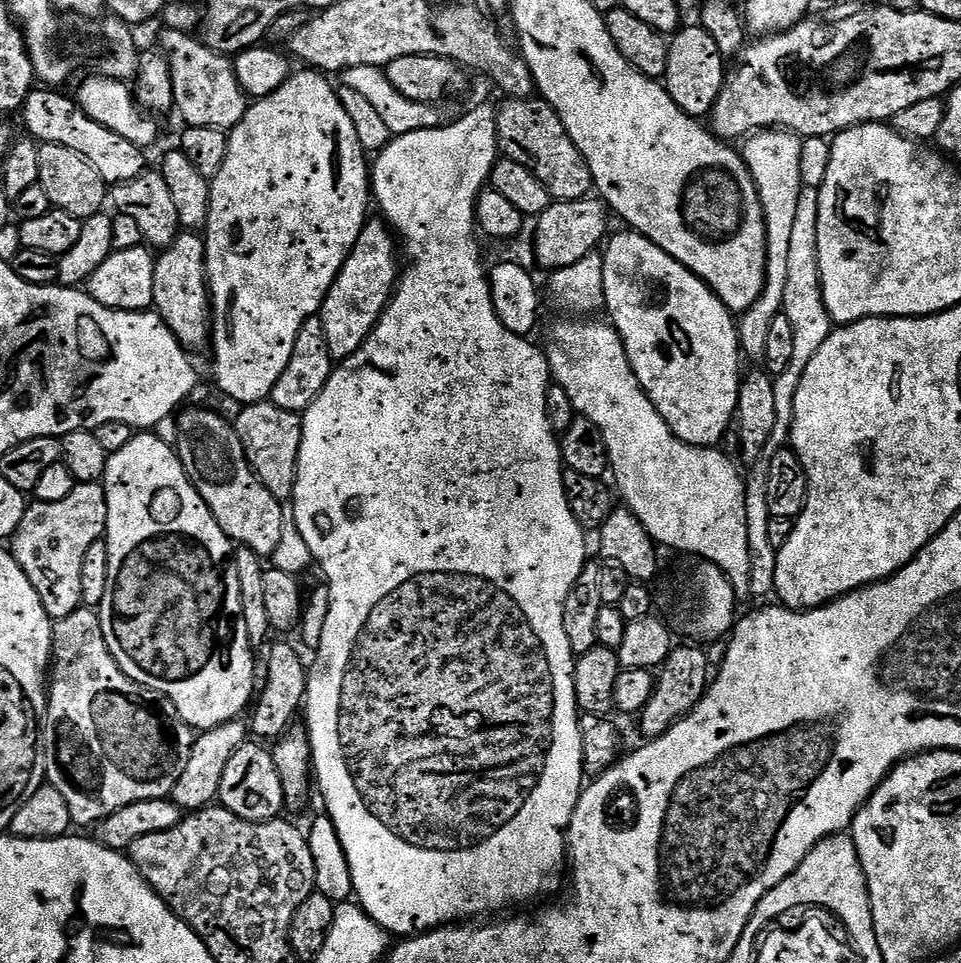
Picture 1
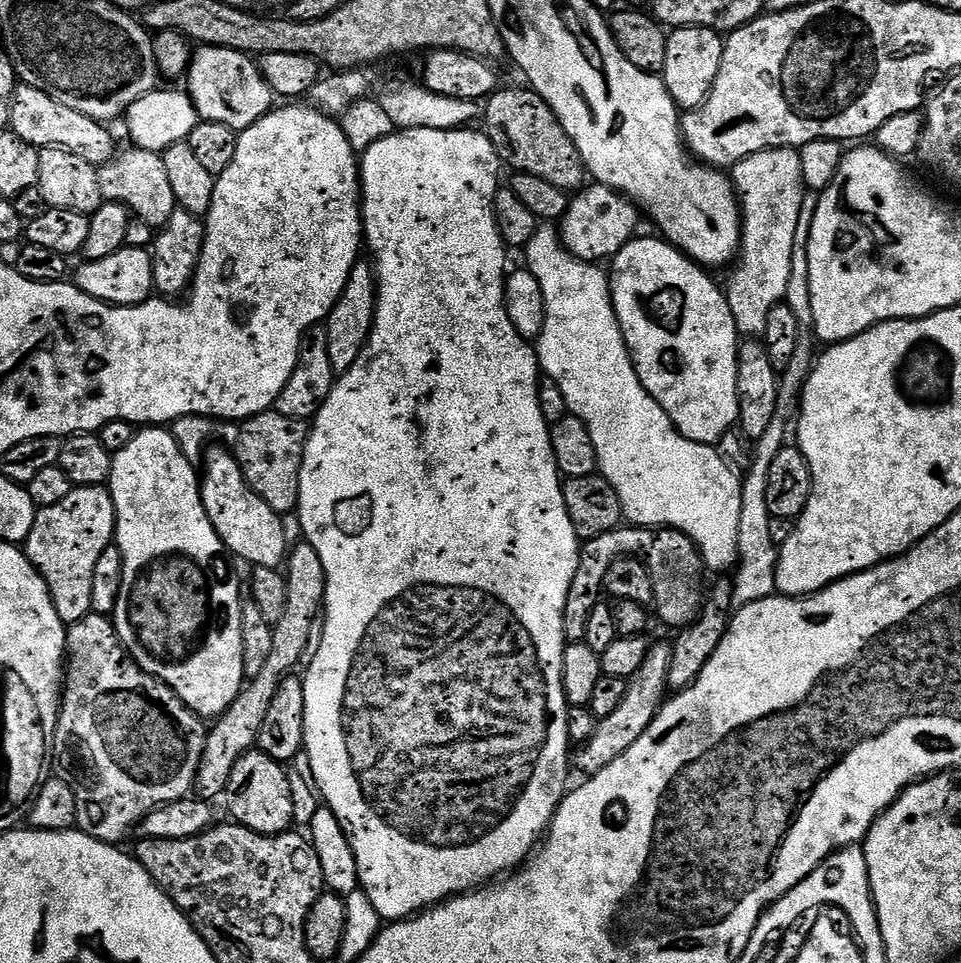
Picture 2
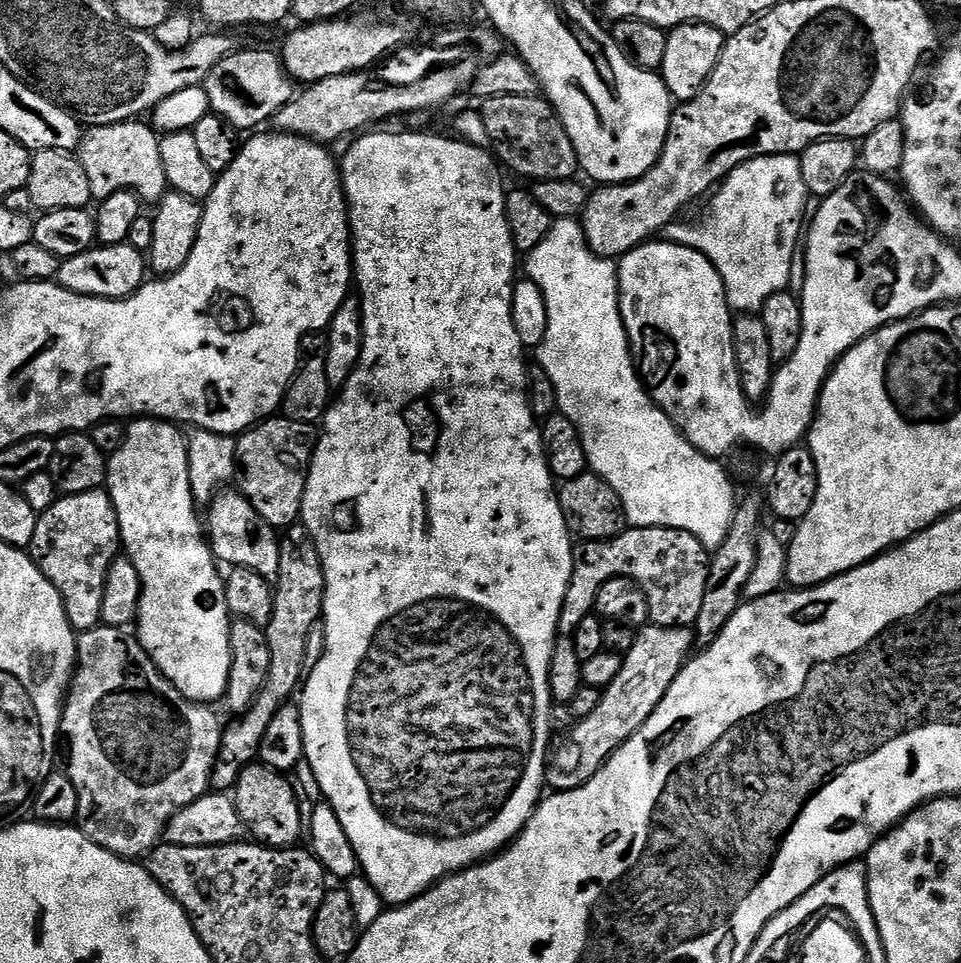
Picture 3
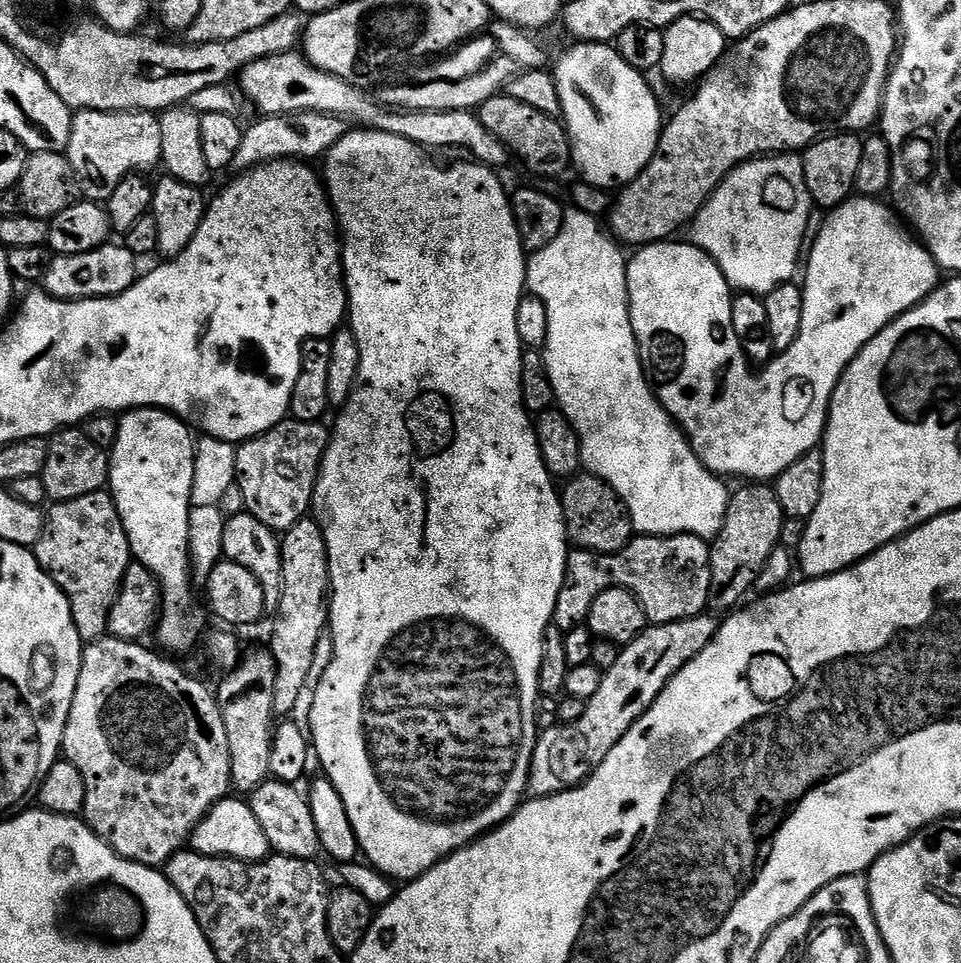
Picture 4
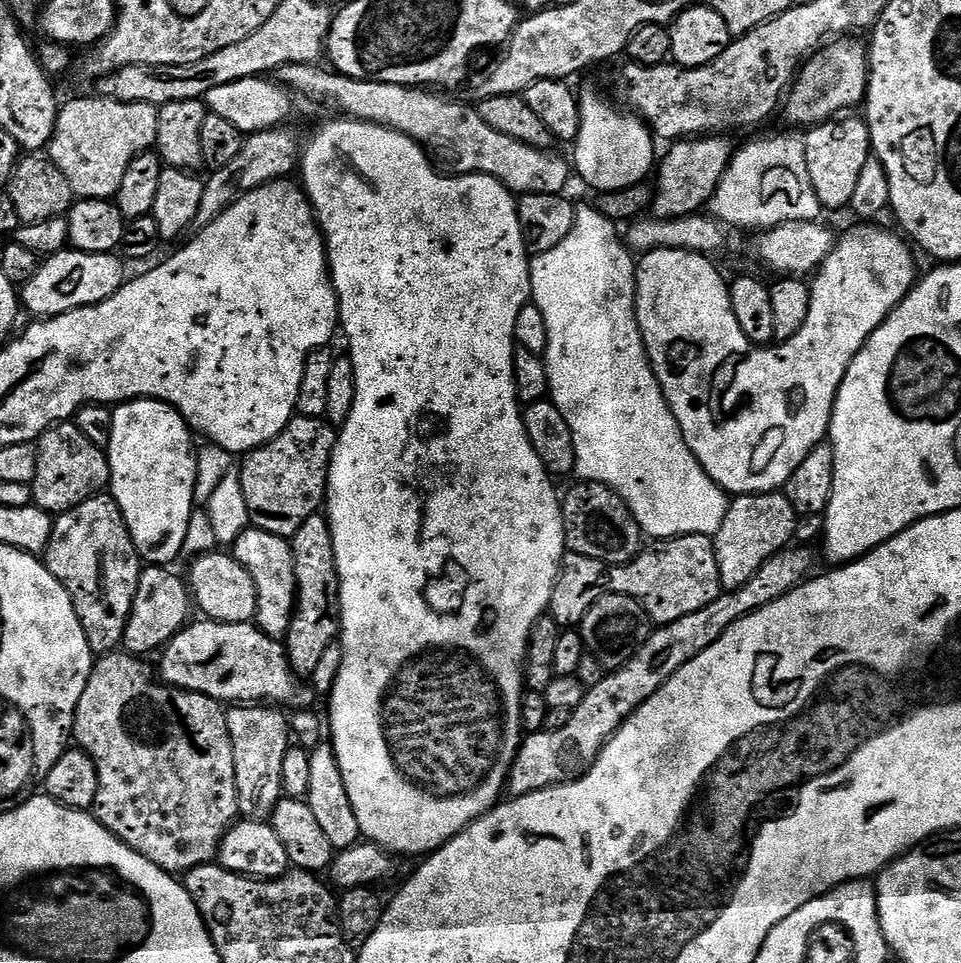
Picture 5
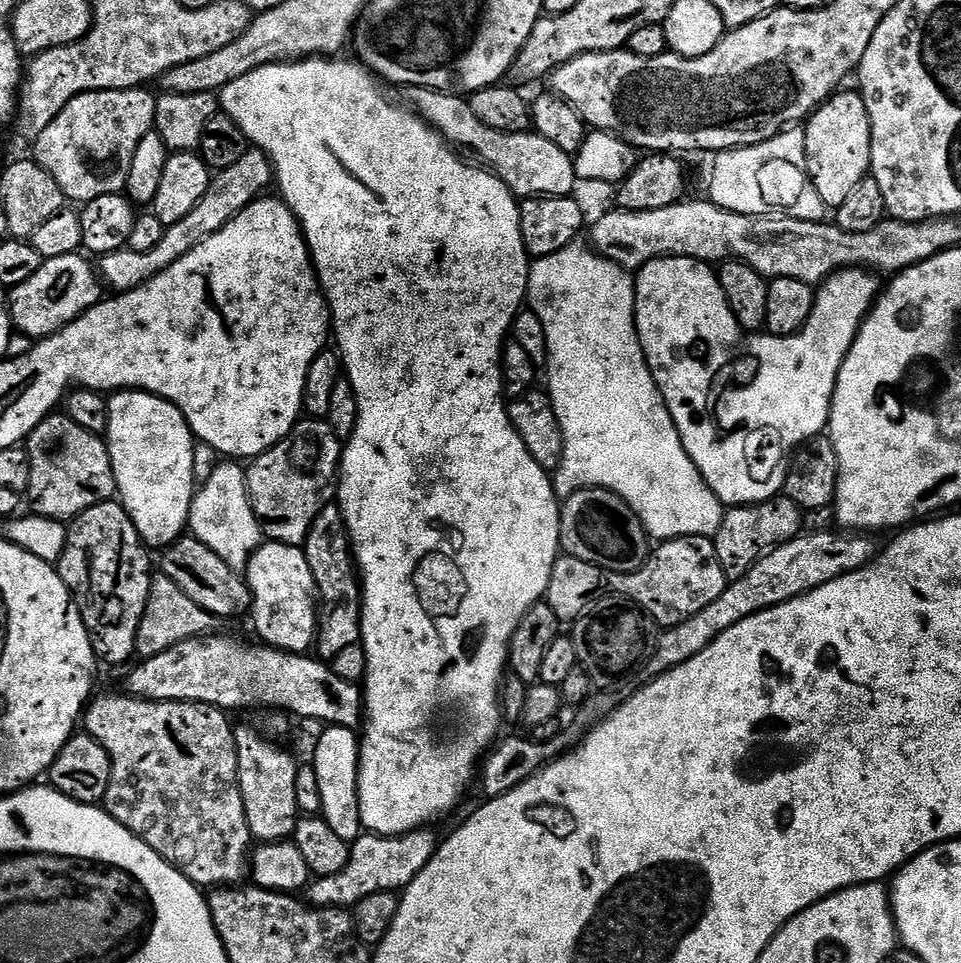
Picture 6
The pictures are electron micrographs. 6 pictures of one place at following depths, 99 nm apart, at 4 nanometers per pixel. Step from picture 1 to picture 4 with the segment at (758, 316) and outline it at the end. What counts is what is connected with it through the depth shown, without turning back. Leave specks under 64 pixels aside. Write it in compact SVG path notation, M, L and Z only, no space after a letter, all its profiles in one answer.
M769 154L735 168L712 191L700 213L692 219L690 242L695 248L708 254L722 270L726 282L737 293L752 292L755 296L765 297L770 290L797 279L802 253L806 248L804 235L808 232L808 219L811 218L812 212L814 213L814 205L810 190L806 186L803 159L796 154Z

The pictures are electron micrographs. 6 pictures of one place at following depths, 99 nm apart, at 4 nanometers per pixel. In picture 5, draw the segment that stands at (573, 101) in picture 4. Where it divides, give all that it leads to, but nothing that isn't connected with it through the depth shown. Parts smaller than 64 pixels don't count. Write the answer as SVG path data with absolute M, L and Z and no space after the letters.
M596 92L580 96L580 129L574 142L574 172L590 187L596 188L597 193L622 190L647 181L658 160L657 145L648 125L631 111L617 108Z

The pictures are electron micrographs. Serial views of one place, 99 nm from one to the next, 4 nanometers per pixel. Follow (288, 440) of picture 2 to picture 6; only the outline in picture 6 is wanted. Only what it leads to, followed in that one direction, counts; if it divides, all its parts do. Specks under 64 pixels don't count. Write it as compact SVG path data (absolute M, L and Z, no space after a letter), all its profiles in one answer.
M304 418L293 426L286 438L279 440L273 448L255 457L247 465L248 497L254 514L260 519L260 531L268 540L277 540L295 548L306 542L310 526L314 526L314 518L318 518L322 509L333 503L337 495L341 455L342 442L334 434L327 419Z

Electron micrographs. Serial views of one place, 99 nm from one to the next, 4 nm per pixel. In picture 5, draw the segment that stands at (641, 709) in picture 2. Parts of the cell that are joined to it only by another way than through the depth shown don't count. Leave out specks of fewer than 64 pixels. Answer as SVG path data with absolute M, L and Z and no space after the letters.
M789 546L777 556L770 557L756 571L754 578L738 586L738 590L721 591L720 596L702 606L702 610L694 610L694 614L686 614L686 618L678 618L678 622L659 625L644 645L624 661L621 668L609 671L602 682L598 682L598 686L585 691L582 702L578 702L562 730L529 732L521 739L520 749L508 775L507 795L517 800L556 784L571 784L573 780L579 780L600 757L600 751L624 725L624 721L629 720L636 709L642 707L676 671L686 666L686 662L718 642L718 638L722 638L722 634L726 634L734 622L782 598L809 579L817 571L816 556L812 551L808 546Z

